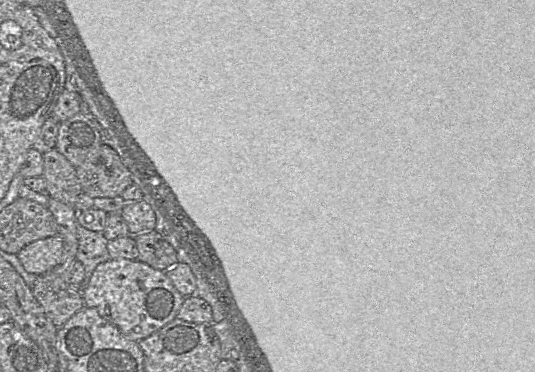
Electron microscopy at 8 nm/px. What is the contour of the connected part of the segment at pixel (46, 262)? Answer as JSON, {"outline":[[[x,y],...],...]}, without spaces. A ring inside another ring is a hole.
{"outline":[[[59,235],[40,239],[16,255],[28,273],[42,275],[62,262],[63,241]]]}

